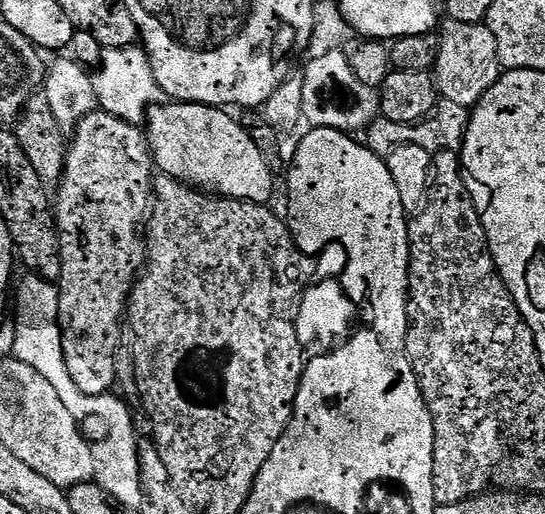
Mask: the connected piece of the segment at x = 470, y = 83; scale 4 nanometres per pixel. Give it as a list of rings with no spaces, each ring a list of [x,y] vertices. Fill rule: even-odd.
[[[450,18],[442,21],[437,35],[439,53],[435,59],[433,75],[440,97],[449,102],[457,102],[458,106],[463,106],[465,109],[474,109],[479,99],[498,82],[501,75],[497,38],[493,38],[486,23],[470,24]]]

